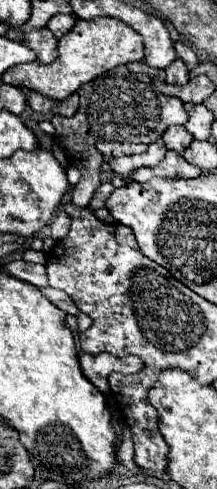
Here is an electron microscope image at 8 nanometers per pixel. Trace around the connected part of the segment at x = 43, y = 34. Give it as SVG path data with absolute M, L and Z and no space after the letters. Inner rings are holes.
M47 28L17 34L17 38L37 54L39 64L51 64L57 58L57 38Z

